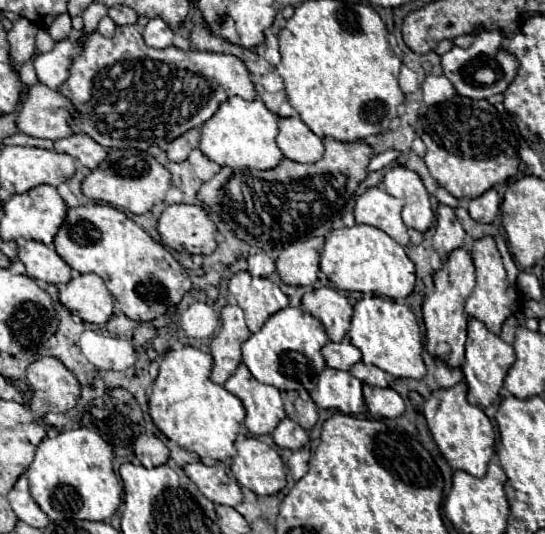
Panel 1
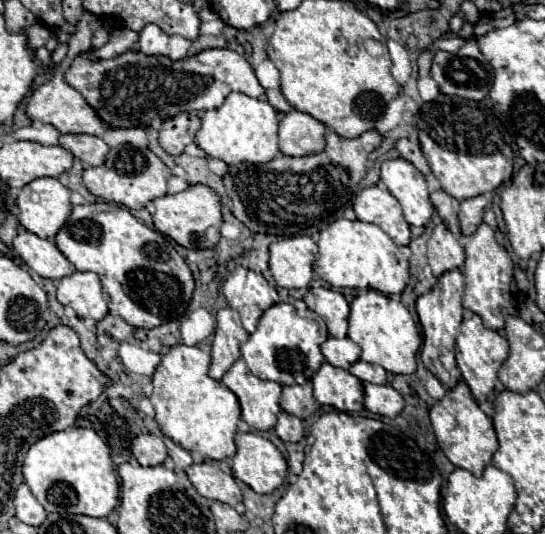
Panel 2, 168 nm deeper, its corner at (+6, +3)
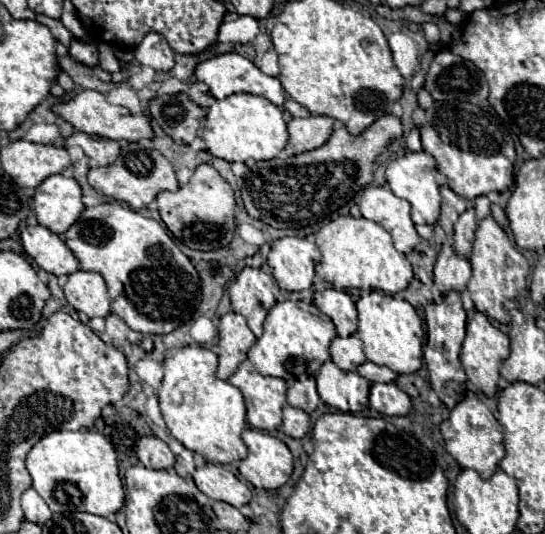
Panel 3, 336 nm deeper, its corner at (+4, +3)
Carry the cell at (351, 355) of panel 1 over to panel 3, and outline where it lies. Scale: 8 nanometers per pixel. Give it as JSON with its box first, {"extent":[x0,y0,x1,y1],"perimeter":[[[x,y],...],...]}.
{"extent":[331,335,365,371],"perimeter":[[[357,335],[351,337],[337,337],[331,347],[331,361],[343,371],[357,371],[357,367],[365,361],[363,341]]]}

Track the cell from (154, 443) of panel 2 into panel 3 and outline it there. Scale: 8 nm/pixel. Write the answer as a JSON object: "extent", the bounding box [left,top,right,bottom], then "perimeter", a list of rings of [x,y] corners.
{"extent":[137,437,175,469],"perimeter":[[[141,437],[137,443],[137,457],[149,469],[169,469],[175,463],[175,455],[159,437]]]}

